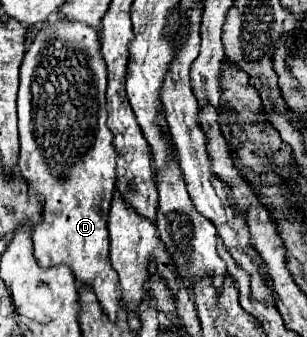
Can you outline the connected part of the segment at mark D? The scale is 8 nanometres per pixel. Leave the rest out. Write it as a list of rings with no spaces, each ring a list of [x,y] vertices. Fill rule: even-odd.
[[[50,16],[20,66],[18,168],[30,184],[30,194],[44,196],[42,222],[32,230],[38,264],[70,266],[80,284],[92,286],[110,320],[116,320],[120,288],[110,266],[106,228],[116,184],[116,150],[106,126],[106,82],[96,28]]]

